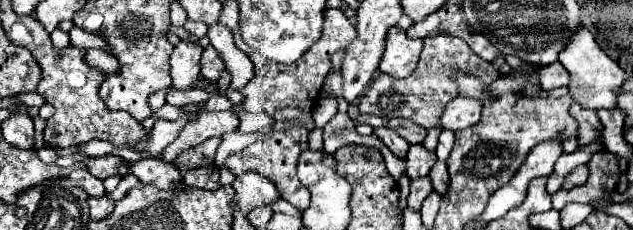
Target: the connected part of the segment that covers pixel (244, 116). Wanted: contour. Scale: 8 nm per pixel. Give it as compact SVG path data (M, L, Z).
M233 104L233 112L239 116L241 124L239 124L239 130L241 132L259 132L261 128L265 128L267 124L273 124L271 116L265 116L265 114L251 114L247 110L243 110L241 104Z

